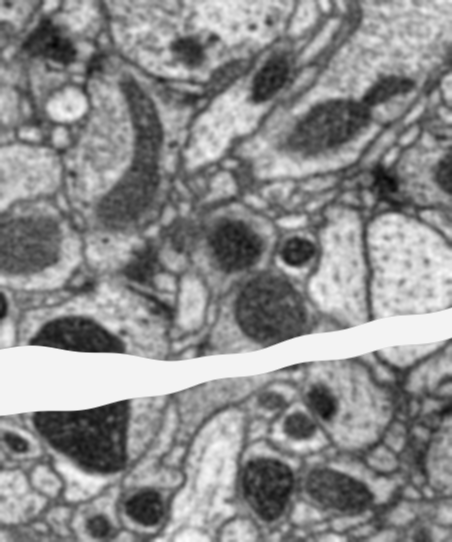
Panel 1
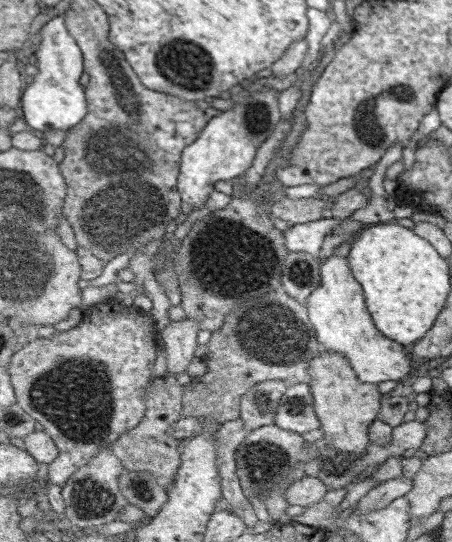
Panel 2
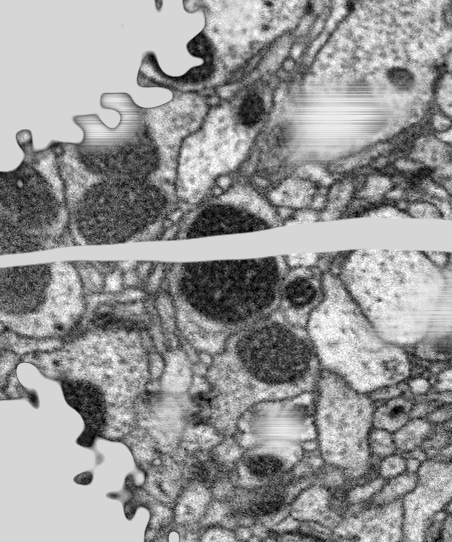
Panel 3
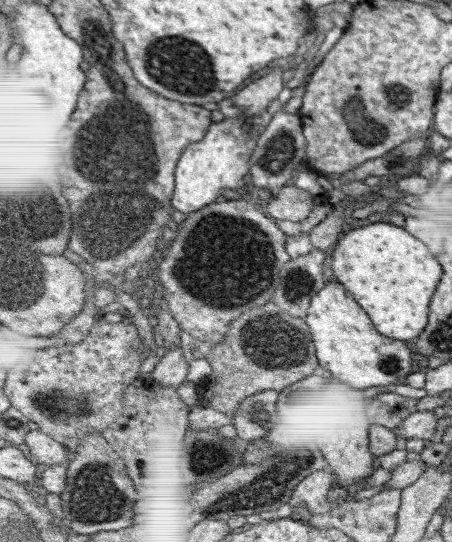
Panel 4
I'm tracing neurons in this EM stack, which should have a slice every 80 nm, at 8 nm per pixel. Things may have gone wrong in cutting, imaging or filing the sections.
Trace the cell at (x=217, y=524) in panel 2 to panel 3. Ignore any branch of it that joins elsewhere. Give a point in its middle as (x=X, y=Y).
(x=217, y=541)

